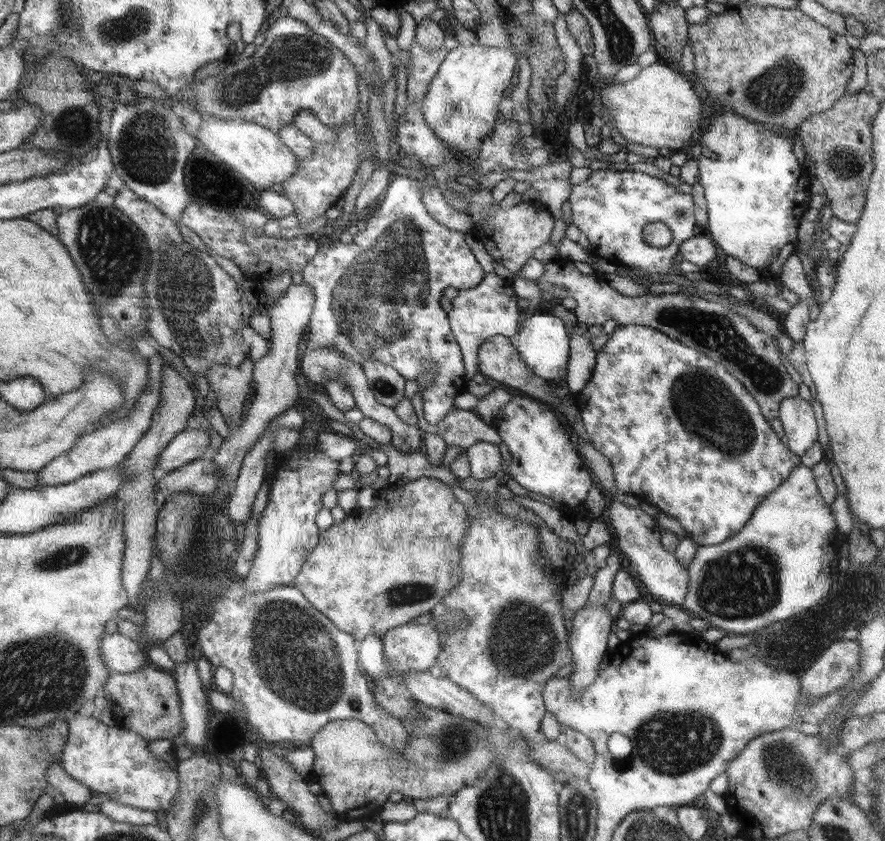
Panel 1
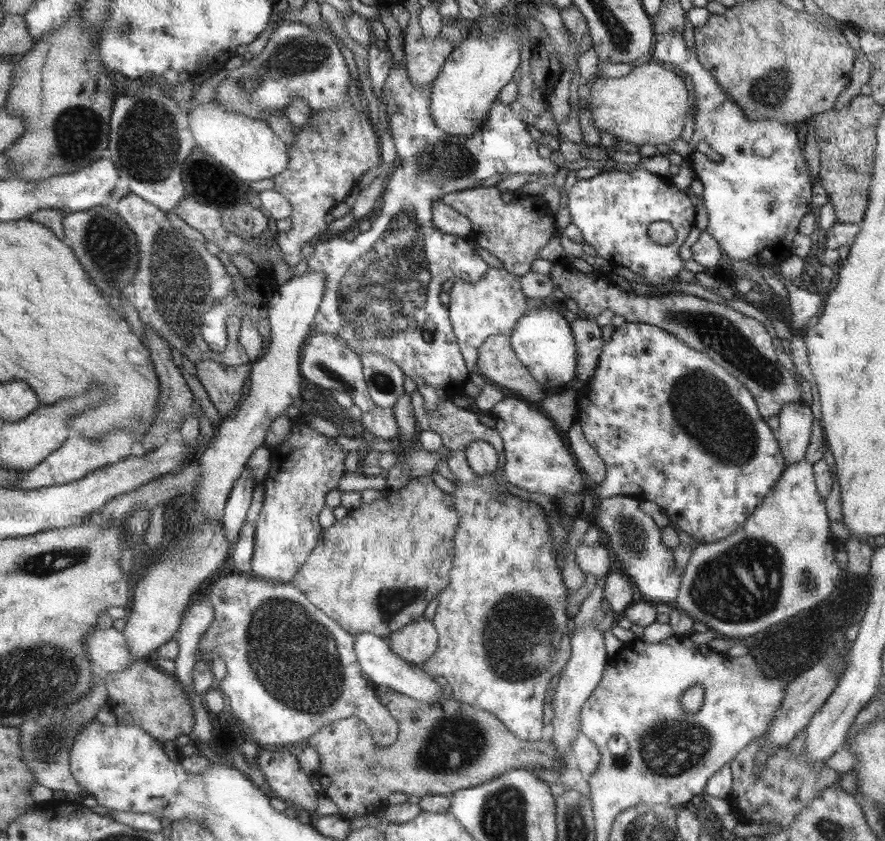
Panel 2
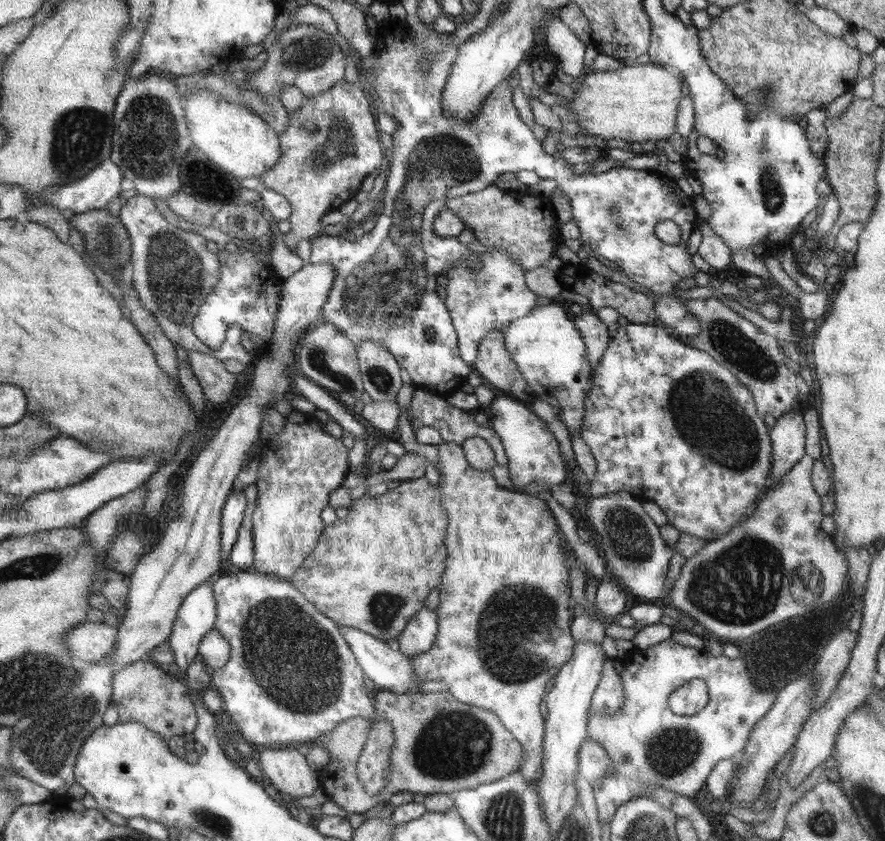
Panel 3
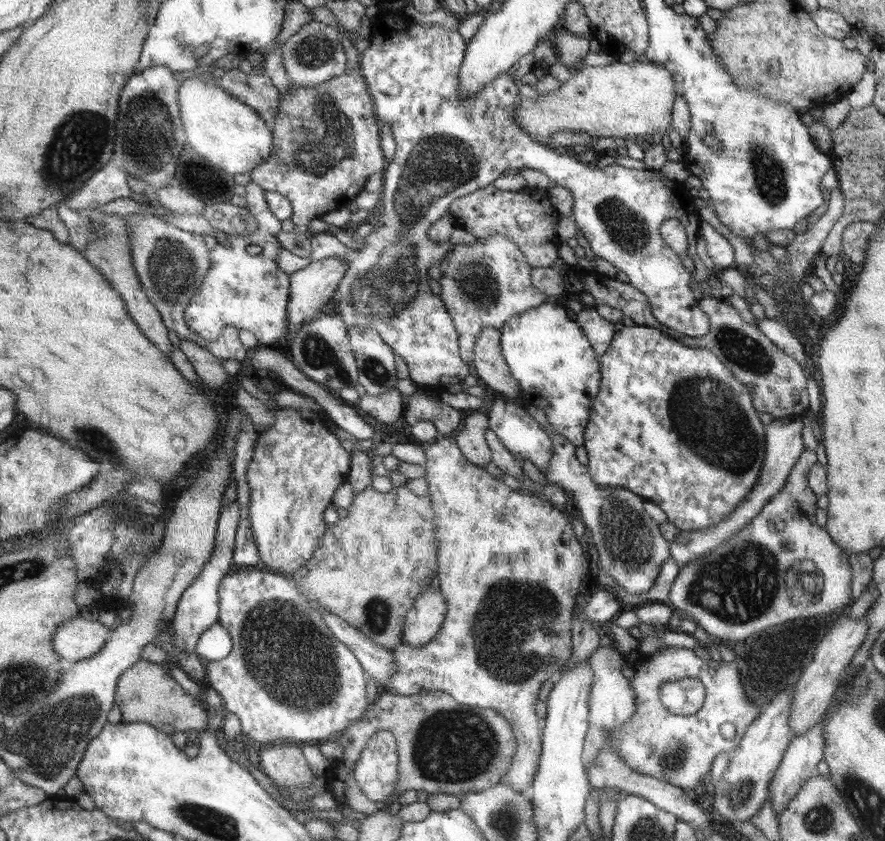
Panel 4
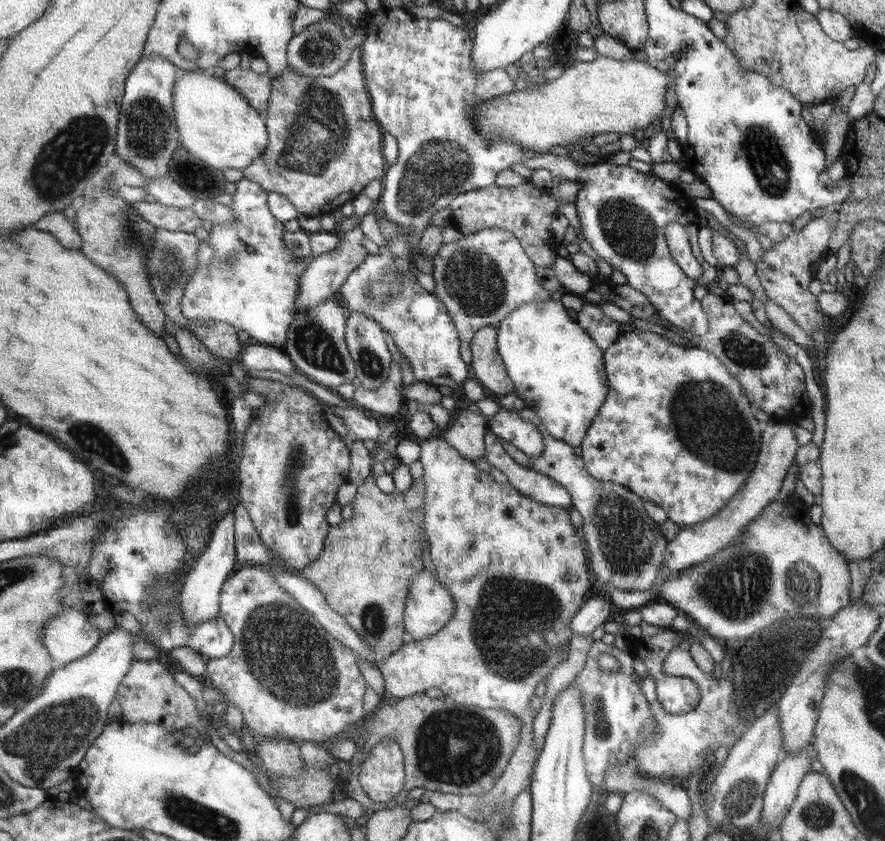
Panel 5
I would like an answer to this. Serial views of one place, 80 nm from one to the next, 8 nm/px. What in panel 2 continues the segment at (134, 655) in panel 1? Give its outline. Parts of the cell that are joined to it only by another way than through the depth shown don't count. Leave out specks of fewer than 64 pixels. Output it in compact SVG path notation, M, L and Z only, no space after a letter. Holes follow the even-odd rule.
M113 626L105 630L100 629L100 627L95 628L86 637L85 642L85 649L87 650L89 659L95 668L103 674L126 670L131 664L138 661L133 657L129 642L126 640L124 633L119 629L115 629Z

